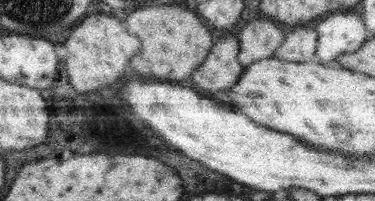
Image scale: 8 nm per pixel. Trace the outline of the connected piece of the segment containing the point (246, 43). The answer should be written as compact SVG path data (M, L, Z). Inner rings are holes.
M269 18L250 21L236 35L239 41L238 61L245 67L256 61L273 57L284 41L281 25Z

